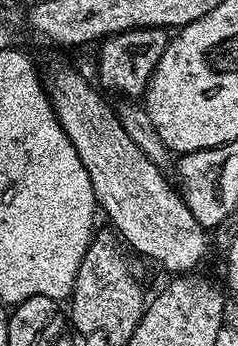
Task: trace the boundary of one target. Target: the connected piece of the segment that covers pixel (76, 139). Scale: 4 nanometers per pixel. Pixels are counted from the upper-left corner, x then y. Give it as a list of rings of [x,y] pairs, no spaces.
[[[58,69],[54,74],[51,75],[50,81],[48,77],[48,92],[50,95],[50,103],[54,106],[54,114],[56,119],[60,123],[60,127],[64,131],[64,135],[68,135],[68,139],[72,143],[72,147],[76,147],[76,155],[80,155],[80,163],[84,167],[84,171],[88,171],[88,179],[92,179],[92,191],[94,192],[94,199],[99,210],[102,209],[106,212],[107,217],[118,227],[116,228],[116,233],[119,238],[127,246],[131,245],[136,252],[140,253],[142,256],[147,257],[150,261],[155,261],[158,265],[163,265],[164,268],[170,272],[170,275],[186,275],[194,269],[202,260],[206,257],[206,252],[210,249],[210,241],[208,238],[208,230],[204,228],[200,222],[196,219],[196,215],[192,215],[192,211],[188,211],[186,206],[186,200],[182,198],[181,192],[177,188],[174,189],[172,186],[166,182],[167,174],[163,170],[156,167],[156,163],[152,163],[152,159],[148,159],[148,155],[144,155],[144,151],[140,151],[140,147],[136,147],[136,143],[132,143],[132,139],[128,139],[128,131],[124,131],[124,127],[120,127],[120,119],[118,118],[117,112],[105,101],[107,98],[103,96],[97,88],[93,89],[84,78],[78,73],[73,73],[70,69]]]

